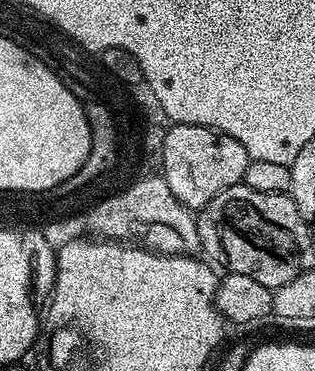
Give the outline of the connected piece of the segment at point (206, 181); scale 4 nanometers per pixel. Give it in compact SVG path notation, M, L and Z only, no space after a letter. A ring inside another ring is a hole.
M173 124L166 127L165 130L165 141L163 142L162 160L159 168L164 175L167 186L171 186L171 194L175 194L175 198L179 198L181 205L190 210L199 210L203 206L207 206L207 202L211 202L211 198L215 198L215 194L242 183L249 162L247 150L243 150L242 144L235 142L235 138L203 126Z

